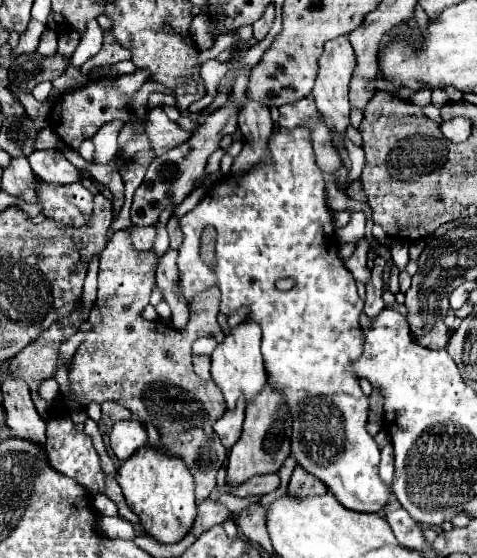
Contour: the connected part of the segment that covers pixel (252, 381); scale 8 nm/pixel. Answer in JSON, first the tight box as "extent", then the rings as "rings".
{"extent":[211,323,267,409],"rings":[[[241,323],[235,329],[231,329],[229,335],[225,337],[225,341],[221,345],[217,345],[217,349],[211,353],[211,379],[221,389],[229,409],[235,407],[239,397],[253,399],[267,385],[263,357],[259,351],[261,339],[261,327],[257,327],[255,323]]]}

